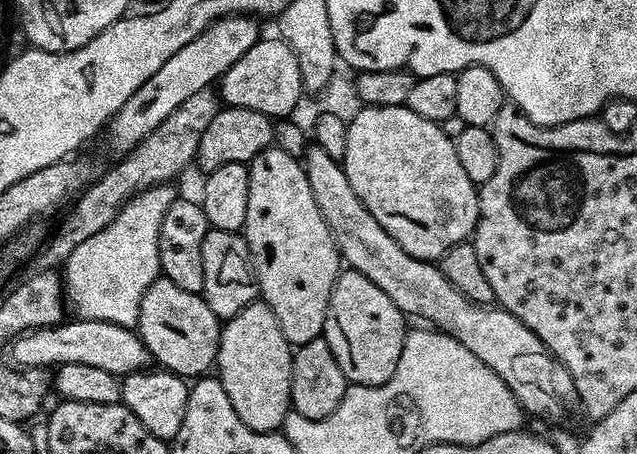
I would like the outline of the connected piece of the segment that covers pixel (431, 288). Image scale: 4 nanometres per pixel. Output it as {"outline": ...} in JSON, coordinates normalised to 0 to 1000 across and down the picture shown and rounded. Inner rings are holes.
{"outline":[[[488,317],[484,319],[473,355],[485,396],[485,414],[491,414],[491,441],[498,441],[498,458],[523,520],[534,570],[549,593],[567,599],[573,617],[586,617],[586,626],[592,626],[592,634],[598,634],[598,643],[604,643],[604,652],[611,652],[611,661],[617,661],[617,670],[623,670],[623,678],[636,696],[645,698],[647,692],[651,700],[666,700],[670,707],[666,711],[675,714],[691,736],[702,736],[730,767],[736,767],[736,775],[743,775],[743,784],[749,784],[755,802],[761,802],[774,819],[780,819],[780,828],[786,828],[799,863],[805,863],[805,872],[829,914],[841,912],[859,930],[878,930],[889,916],[896,885],[900,894],[904,883],[900,828],[893,828],[893,811],[887,811],[887,802],[881,802],[881,793],[874,793],[874,784],[868,784],[868,775],[856,767],[856,758],[841,736],[830,731],[830,722],[824,722],[824,714],[818,714],[812,696],[805,696],[788,674],[744,665],[724,643],[717,643],[717,634],[705,626],[705,617],[691,599],[681,575],[642,564],[642,555],[636,555],[636,546],[630,546],[630,537],[623,537],[623,529],[617,529],[617,520],[611,520],[611,511],[604,511],[604,502],[592,493],[592,485],[573,458],[573,449],[567,449],[560,423],[554,423],[554,405],[548,405],[542,388],[534,350],[516,344],[510,326]]]}

